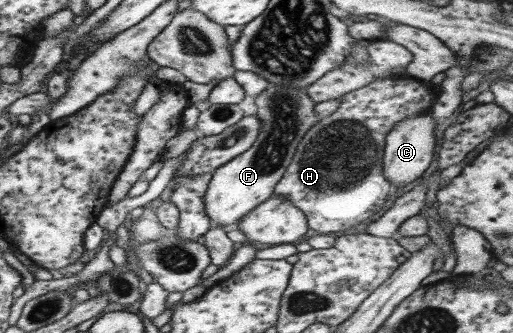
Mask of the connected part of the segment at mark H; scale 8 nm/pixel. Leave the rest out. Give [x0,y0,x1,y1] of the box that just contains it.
[272,75,439,234]

